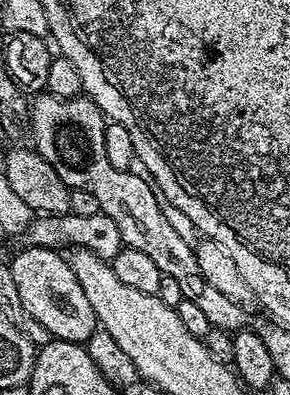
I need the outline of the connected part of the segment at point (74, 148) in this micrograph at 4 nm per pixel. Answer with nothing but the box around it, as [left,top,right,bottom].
[29,92,250,332]

